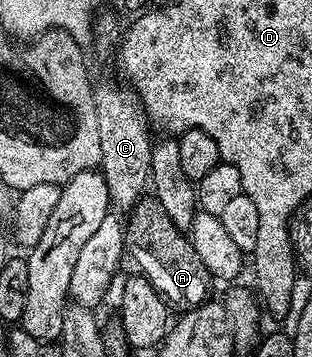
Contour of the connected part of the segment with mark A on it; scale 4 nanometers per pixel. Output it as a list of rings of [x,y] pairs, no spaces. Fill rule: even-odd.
[[[144,195],[129,211],[125,221],[127,240],[125,253],[135,260],[135,265],[142,276],[153,283],[168,306],[179,308],[179,311],[195,309],[208,300],[207,281],[209,274],[205,263],[201,263],[201,255],[193,247],[190,236],[184,230],[178,229],[169,219],[165,207],[154,195]]]

